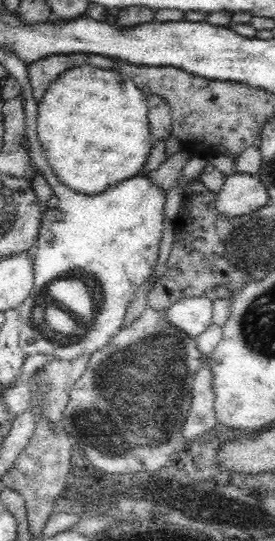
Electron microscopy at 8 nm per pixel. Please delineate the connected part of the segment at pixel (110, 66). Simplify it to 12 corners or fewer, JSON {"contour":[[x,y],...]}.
{"contour":[[90,53],[52,55],[27,65],[38,102],[68,69],[115,70],[117,59]]}

